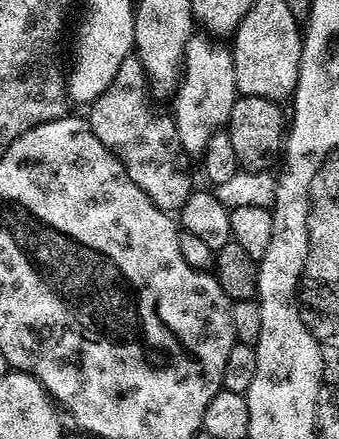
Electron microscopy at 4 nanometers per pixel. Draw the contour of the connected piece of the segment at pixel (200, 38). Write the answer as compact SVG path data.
M195 33L186 44L172 107L179 142L190 156L203 155L210 136L227 125L230 109L238 97L231 47L227 43L222 44L223 41L217 37L203 33Z

